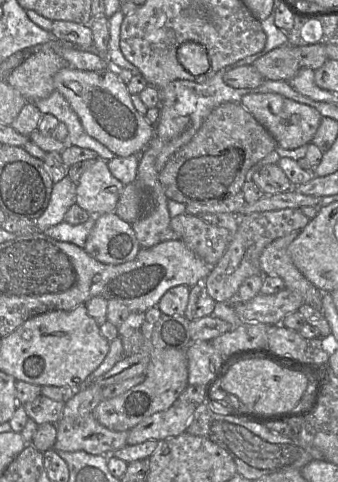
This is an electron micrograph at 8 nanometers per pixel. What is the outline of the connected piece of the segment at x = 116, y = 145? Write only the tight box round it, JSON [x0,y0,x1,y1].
[54,65,153,157]

